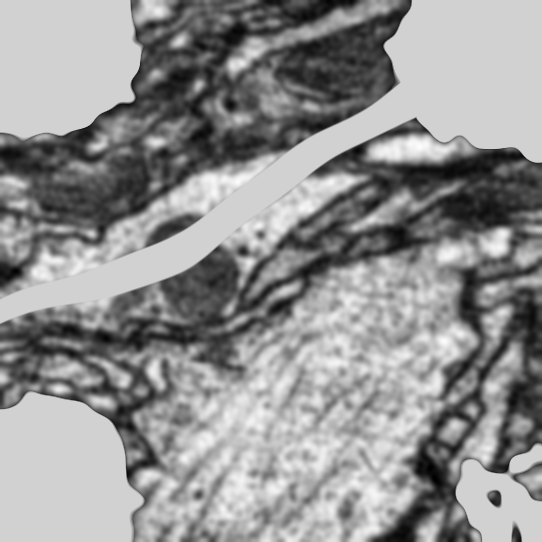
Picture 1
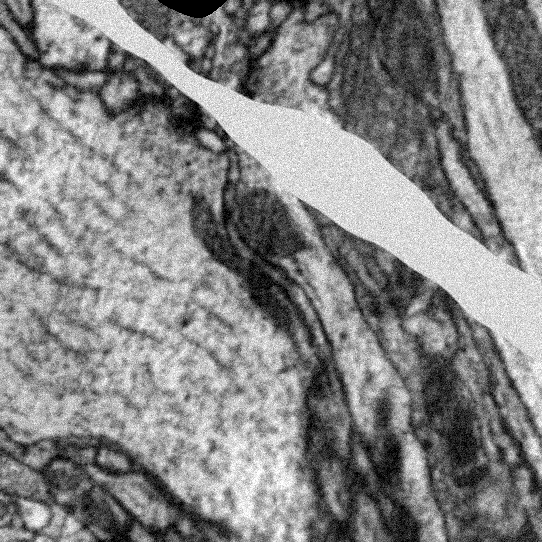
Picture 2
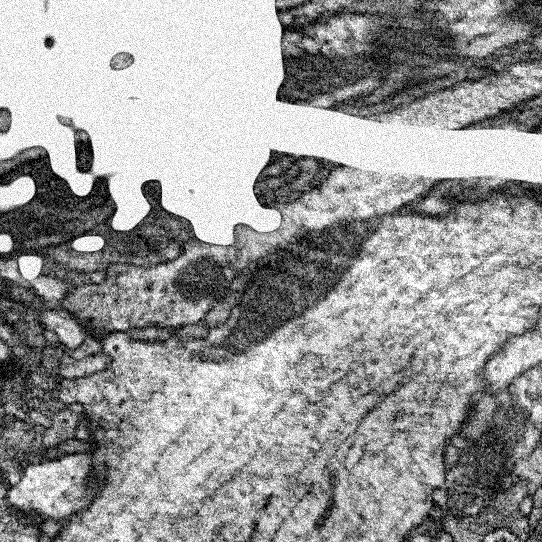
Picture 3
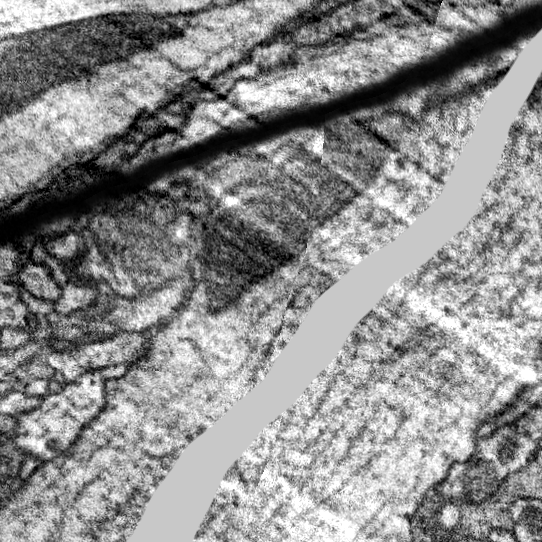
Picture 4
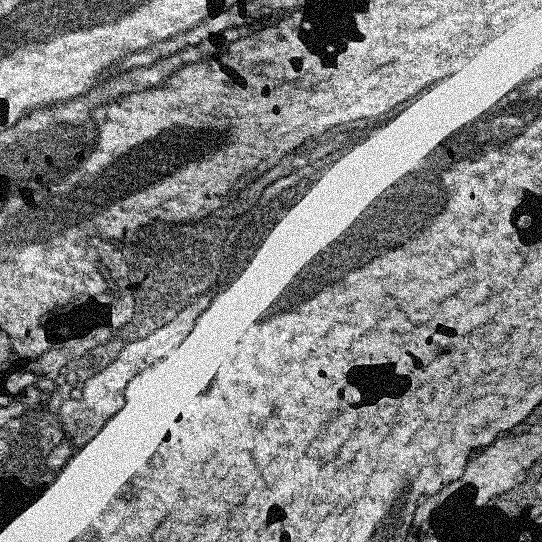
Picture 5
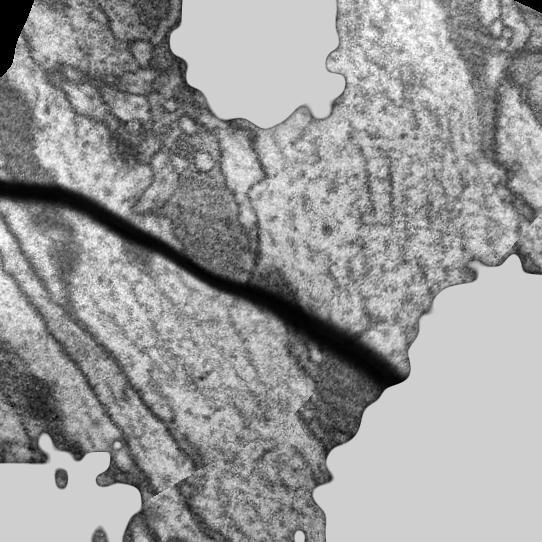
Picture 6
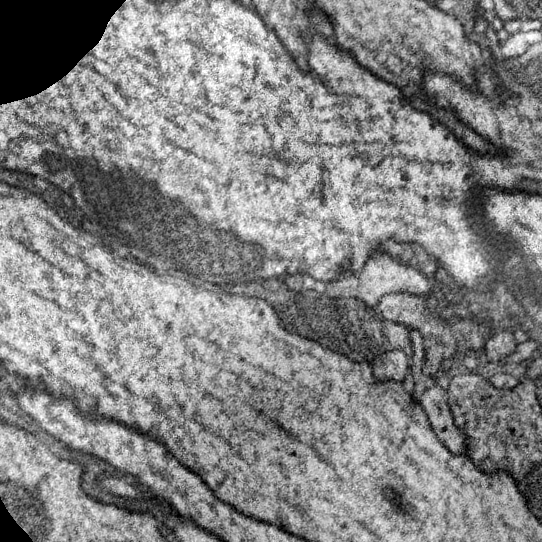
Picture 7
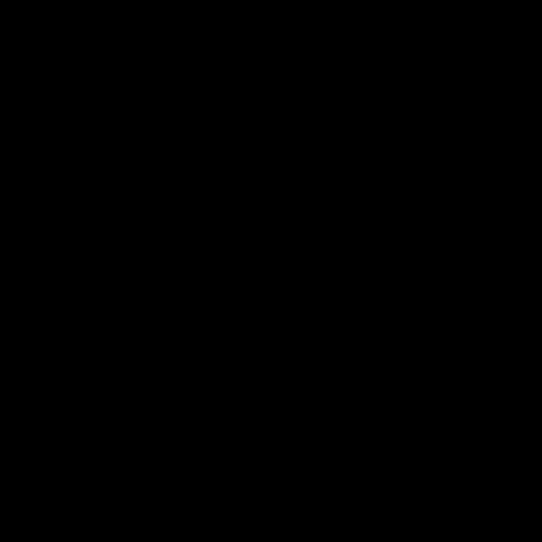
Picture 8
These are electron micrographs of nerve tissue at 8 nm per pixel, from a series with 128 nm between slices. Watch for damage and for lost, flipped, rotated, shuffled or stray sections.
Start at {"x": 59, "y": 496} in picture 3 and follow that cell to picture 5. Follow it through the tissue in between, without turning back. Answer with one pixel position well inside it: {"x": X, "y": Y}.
{"x": 103, "y": 397}

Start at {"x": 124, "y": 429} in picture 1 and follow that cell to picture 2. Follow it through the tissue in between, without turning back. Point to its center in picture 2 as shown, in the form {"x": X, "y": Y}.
{"x": 119, "y": 92}

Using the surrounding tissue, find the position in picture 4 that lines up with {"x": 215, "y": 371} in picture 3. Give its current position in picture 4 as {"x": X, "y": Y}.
{"x": 195, "y": 345}

